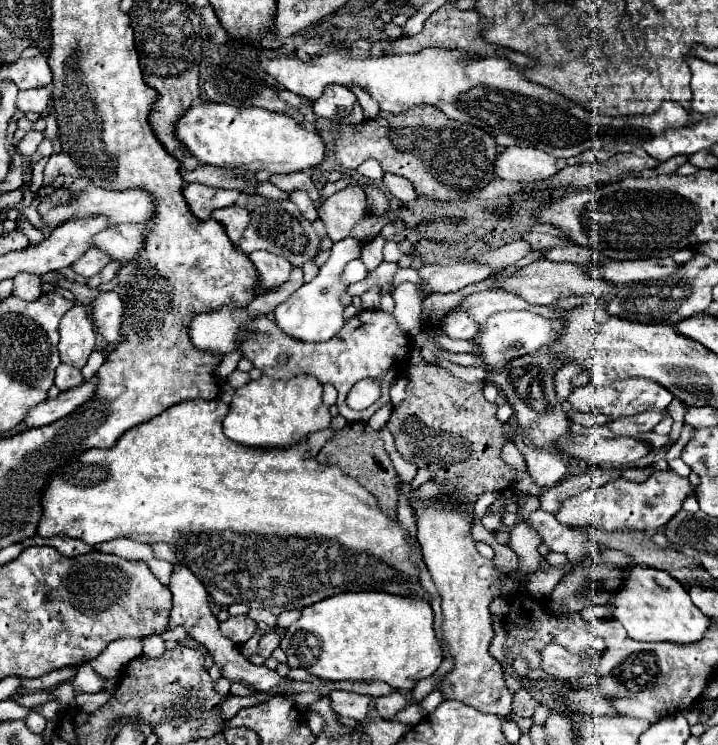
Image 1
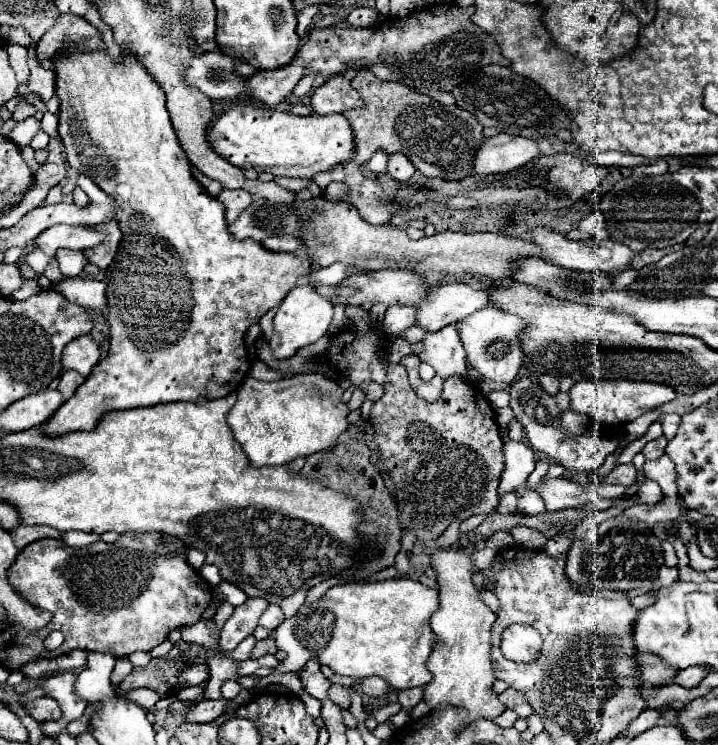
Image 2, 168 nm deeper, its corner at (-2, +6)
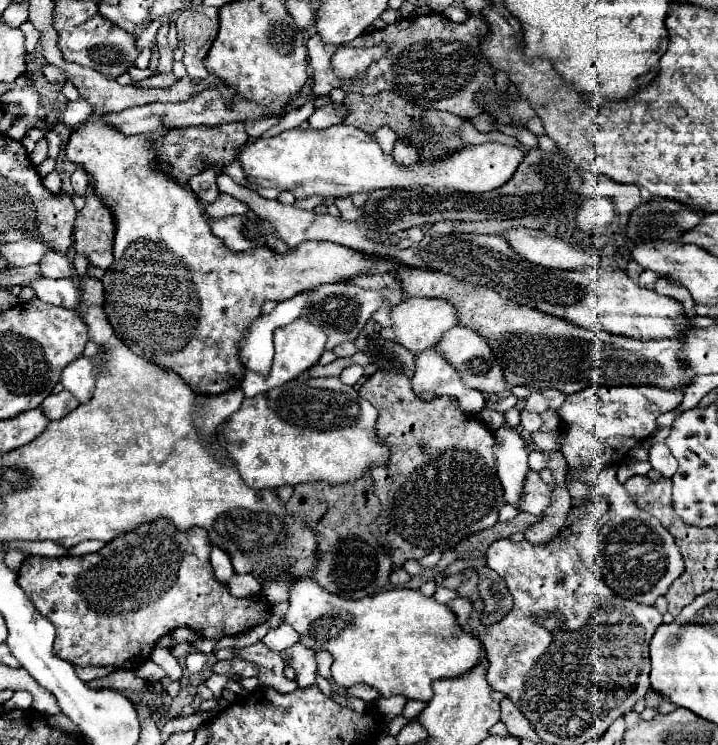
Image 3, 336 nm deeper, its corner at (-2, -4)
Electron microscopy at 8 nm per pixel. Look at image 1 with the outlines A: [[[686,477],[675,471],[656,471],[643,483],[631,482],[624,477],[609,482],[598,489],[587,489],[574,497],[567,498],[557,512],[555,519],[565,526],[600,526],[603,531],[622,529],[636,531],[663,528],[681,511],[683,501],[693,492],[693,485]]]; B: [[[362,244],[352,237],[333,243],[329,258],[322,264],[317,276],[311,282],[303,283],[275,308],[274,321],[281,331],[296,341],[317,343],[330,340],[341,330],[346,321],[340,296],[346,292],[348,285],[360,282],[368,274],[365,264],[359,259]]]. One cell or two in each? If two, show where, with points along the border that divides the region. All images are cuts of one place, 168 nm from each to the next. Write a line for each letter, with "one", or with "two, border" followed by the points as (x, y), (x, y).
A: one
B: two, border (358, 256), (356, 255), (352, 258), (340, 271), (339, 279), (347, 285)

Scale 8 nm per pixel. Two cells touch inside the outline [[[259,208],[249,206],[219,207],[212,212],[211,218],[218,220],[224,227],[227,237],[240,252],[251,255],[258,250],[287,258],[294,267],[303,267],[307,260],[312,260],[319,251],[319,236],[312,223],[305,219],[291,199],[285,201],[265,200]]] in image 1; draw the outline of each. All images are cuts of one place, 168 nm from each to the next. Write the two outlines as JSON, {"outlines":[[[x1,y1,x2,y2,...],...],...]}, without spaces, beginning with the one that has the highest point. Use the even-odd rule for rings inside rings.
{"outlines":[[[291,199,285,201,265,200,263,206,251,208,250,219,240,238,238,250,251,255,258,250,287,258,294,267,303,267,319,251,319,236,312,223,305,219]],[[233,204,232,206,219,207,212,212,211,218,221,222,231,243,239,247,240,238,250,219,249,206]]]}

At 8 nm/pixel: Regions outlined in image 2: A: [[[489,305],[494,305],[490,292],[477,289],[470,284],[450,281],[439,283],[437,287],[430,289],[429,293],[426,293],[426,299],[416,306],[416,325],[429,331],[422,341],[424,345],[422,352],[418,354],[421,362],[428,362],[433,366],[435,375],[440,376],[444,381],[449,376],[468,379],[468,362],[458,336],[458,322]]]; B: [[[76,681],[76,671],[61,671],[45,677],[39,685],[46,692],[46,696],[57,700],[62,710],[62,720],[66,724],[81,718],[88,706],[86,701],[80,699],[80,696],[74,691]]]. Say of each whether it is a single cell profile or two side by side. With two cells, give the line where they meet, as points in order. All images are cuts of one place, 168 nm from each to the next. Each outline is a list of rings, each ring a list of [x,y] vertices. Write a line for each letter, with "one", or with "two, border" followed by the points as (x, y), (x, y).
A: two, border (457, 323), (447, 323), (436, 331), (429, 333)
B: one

